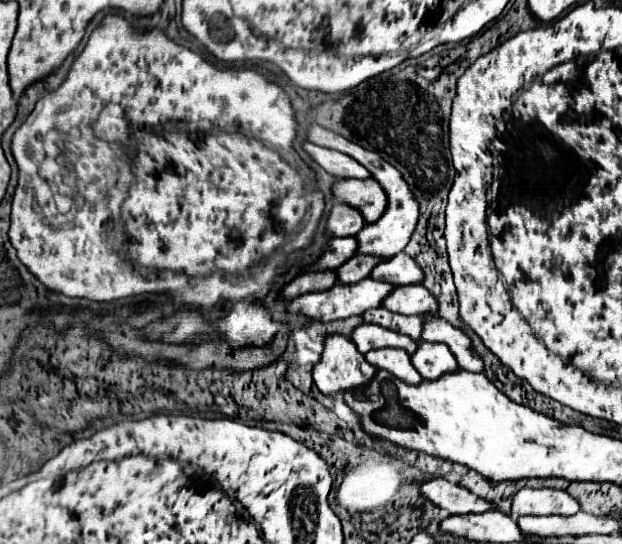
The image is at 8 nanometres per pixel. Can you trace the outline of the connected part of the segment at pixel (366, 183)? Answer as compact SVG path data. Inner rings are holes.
M342 179L332 191L342 203L358 209L368 223L378 221L386 213L388 197L376 179Z

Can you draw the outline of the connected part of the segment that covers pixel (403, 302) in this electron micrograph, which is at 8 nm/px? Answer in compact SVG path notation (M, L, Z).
M406 285L396 287L386 301L386 309L402 315L432 315L438 313L438 299L424 285Z

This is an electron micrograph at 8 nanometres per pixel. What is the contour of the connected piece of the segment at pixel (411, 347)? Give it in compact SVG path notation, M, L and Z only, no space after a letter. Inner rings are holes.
M364 323L364 325L356 327L352 333L352 341L356 343L356 347L362 355L366 355L372 349L384 349L384 347L406 349L410 355L414 355L418 349L418 343L414 339L410 339L408 335L402 335L402 333L384 329L380 325L372 325L372 323Z

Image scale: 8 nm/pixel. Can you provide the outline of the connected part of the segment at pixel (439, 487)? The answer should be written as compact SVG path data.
M442 477L432 479L420 487L422 495L430 499L434 505L440 509L446 509L448 513L454 515L464 515L464 513L486 513L486 511L496 511L498 507L494 503L488 503L486 499L474 497L468 489L454 485Z

